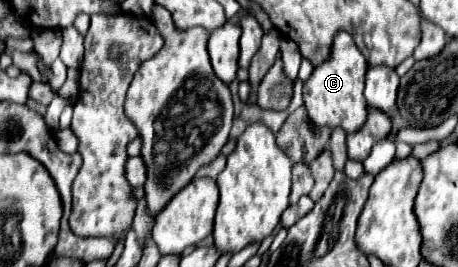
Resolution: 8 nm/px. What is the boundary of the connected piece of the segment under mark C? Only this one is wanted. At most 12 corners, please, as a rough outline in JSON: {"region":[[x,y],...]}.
{"region":[[338,30],[328,62],[304,82],[314,126],[366,122],[368,62]]}

